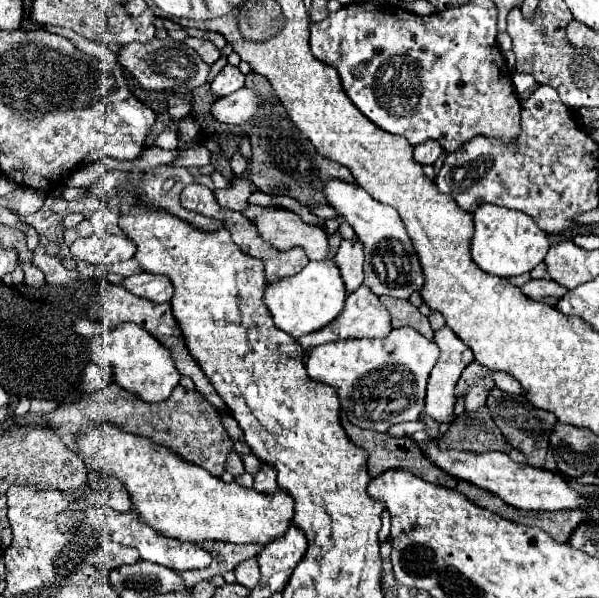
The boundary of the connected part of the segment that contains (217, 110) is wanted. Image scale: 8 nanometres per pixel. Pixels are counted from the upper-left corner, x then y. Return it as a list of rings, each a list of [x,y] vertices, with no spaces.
[[[241,88],[229,96],[217,98],[211,106],[211,116],[225,124],[245,124],[249,122],[263,106],[263,98],[249,90]]]

